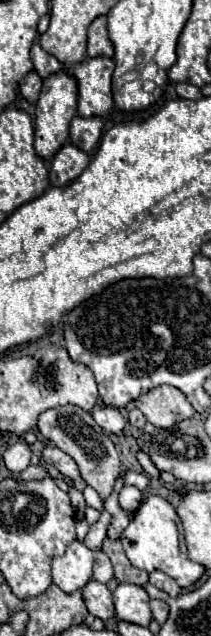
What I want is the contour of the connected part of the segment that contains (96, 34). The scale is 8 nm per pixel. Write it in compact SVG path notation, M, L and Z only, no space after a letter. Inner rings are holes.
M97 16L91 26L89 26L89 42L87 42L87 54L91 58L97 58L97 56L107 56L111 58L113 56L113 44L109 40L109 34L107 34L107 16Z

